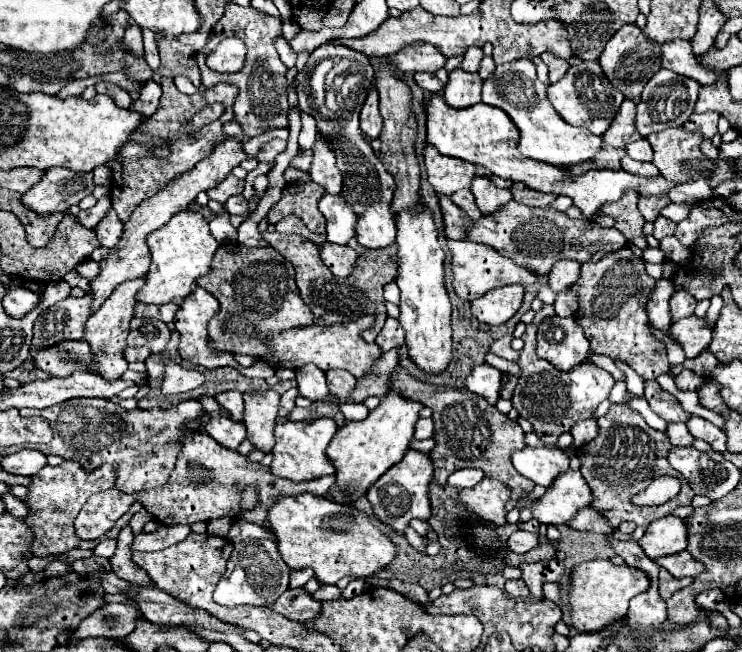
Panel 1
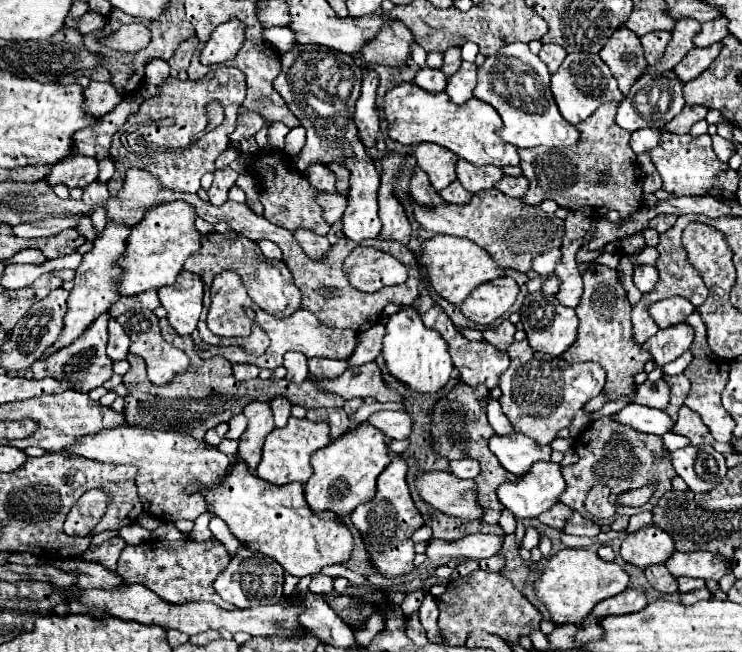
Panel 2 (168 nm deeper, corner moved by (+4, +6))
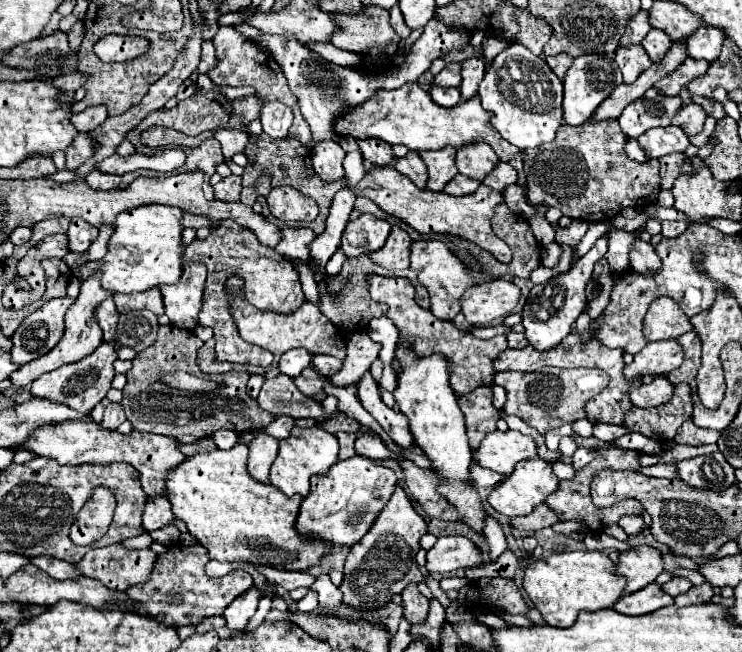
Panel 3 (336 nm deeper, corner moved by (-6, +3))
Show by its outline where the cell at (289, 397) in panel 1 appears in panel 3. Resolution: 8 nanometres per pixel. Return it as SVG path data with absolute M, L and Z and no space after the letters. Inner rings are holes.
M278 416L278 420L274 420L274 424L270 424L268 428L264 428L266 432L270 432L270 436L274 436L274 438L280 438L280 440L284 440L284 438L288 438L288 434L290 434L290 430L294 428L294 418L292 416Z

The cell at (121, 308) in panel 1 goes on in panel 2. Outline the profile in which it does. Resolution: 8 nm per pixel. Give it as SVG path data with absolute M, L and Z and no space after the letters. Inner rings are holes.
M102 313L86 331L80 339L76 339L72 345L56 351L48 359L38 359L30 367L34 373L34 379L46 379L52 377L56 381L72 383L72 389L80 393L88 393L100 385L104 385L112 377L112 359L106 355L106 341L108 341L108 313Z

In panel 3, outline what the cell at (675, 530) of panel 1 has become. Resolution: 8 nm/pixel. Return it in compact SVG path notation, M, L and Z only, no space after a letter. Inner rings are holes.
M646 544L634 546L628 552L622 552L620 562L616 564L616 572L620 576L628 578L624 594L630 594L634 590L648 586L650 582L656 580L656 576L662 570L664 570L662 552L658 548L646 546Z

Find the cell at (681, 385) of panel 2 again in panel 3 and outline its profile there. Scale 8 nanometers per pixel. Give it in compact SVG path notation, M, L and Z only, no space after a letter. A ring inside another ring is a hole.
M678 384L674 398L658 408L632 408L624 426L632 432L658 436L658 440L672 440L678 428L692 416L692 392L688 384Z

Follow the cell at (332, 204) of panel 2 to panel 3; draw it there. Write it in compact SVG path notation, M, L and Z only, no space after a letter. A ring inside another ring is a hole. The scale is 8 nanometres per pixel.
M358 196L356 198L354 210L350 214L350 220L356 220L360 214L374 214L378 218L386 218L386 212L378 204L374 204L370 198L366 198L366 196Z

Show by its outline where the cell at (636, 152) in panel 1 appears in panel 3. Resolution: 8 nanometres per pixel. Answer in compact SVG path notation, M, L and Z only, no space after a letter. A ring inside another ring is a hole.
M678 126L666 128L650 128L638 138L640 148L646 152L648 158L662 158L672 152L684 152L690 146L686 132Z

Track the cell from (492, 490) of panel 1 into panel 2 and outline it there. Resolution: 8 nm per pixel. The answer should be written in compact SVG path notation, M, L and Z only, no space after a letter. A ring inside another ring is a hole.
M420 473L416 477L416 489L420 497L434 509L458 517L458 519L480 519L482 507L476 499L474 481L462 481L452 473Z

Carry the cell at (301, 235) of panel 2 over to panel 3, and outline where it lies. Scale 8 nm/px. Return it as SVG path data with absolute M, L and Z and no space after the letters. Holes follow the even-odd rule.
M282 228L282 242L278 244L276 252L286 258L298 258L302 262L310 260L310 242L316 234L310 228Z

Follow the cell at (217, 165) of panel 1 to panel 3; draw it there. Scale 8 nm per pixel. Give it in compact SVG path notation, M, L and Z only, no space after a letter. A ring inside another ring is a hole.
M94 270L84 282L82 282L82 288L80 288L80 296L76 298L76 302L70 306L70 312L66 312L66 332L62 336L62 340L56 344L56 348L52 352L48 352L46 356L30 362L30 364L24 364L22 368L18 368L16 372L10 374L10 380L14 386L28 386L32 384L32 380L36 380L40 374L44 372L50 372L50 370L56 370L60 368L62 364L70 364L70 362L76 362L76 360L82 360L84 356L88 356L90 352L94 352L98 348L98 344L102 344L102 328L96 320L96 314L94 310L100 306L102 300L110 298L112 292L106 292L100 284L100 278L102 278L102 272L100 270Z

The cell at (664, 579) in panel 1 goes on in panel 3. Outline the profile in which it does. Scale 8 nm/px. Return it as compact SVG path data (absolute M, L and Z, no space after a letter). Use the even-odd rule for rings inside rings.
M674 576L670 582L662 584L662 590L666 590L670 596L678 596L682 592L688 592L692 588L692 582L688 578L682 578L682 576Z

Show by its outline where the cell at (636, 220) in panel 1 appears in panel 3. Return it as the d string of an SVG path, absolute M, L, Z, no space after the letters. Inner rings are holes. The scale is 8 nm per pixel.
M600 120L600 122L586 122L582 126L568 126L564 124L560 130L558 130L558 136L554 142L550 144L542 144L542 148L530 148L530 150L524 150L524 170L526 170L526 180L528 180L528 200L534 204L534 206L554 206L554 208L560 208L564 212L564 216L570 216L572 220L586 220L586 222L610 222L614 216L620 214L620 210L632 206L632 208L646 208L650 204L656 204L656 198L658 198L658 182L660 182L660 176L658 176L658 160L650 160L646 164L640 164L640 162L634 162L626 156L626 146L628 142L628 136L620 130L618 126L618 120Z

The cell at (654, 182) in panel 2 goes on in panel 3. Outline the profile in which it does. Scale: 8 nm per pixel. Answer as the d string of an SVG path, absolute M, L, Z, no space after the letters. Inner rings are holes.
M670 154L660 158L660 188L670 190L680 172L690 172L690 164L680 164L682 154Z

